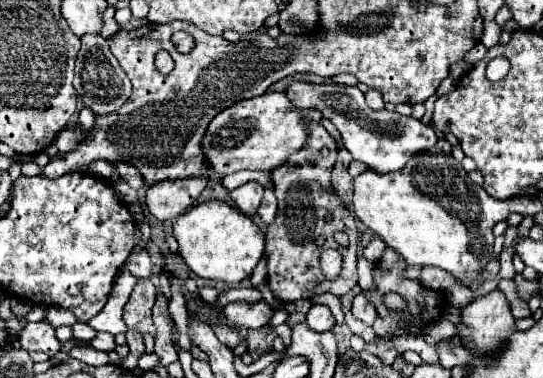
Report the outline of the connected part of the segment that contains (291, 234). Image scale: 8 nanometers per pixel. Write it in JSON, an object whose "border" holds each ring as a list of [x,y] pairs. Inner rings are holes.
{"border":[[[309,123],[309,139],[291,163],[283,163],[271,175],[273,189],[279,201],[279,213],[267,227],[267,287],[281,303],[293,303],[299,299],[313,299],[325,291],[337,297],[349,293],[357,285],[357,243],[359,229],[355,217],[335,197],[331,189],[331,169],[337,159],[337,143],[319,123]],[[315,159],[315,161],[311,161]],[[331,213],[331,221],[325,217]],[[343,231],[349,235],[349,247],[341,247],[333,235]],[[323,235],[325,245],[315,245],[315,239]],[[323,249],[337,249],[343,255],[343,271],[335,281],[327,281],[319,269],[319,257]]]}

